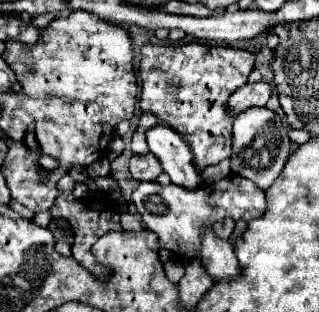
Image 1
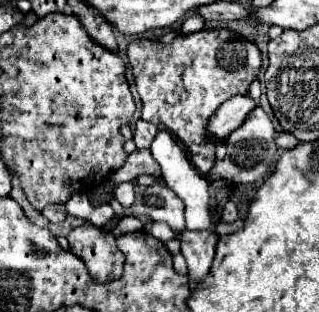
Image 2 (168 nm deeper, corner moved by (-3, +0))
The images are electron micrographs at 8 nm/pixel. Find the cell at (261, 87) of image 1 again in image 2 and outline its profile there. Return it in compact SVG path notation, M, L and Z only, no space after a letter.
M247 94L229 98L211 116L211 122L207 124L207 138L215 138L217 142L225 142L229 138L229 134L243 124L245 116L253 108L255 108L255 102Z

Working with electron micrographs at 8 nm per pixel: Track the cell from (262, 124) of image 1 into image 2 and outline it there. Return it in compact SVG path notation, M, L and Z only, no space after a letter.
M255 108L251 110L251 114L247 114L245 122L229 136L229 140L225 142L227 146L227 156L219 162L215 162L215 166L211 168L211 172L205 176L207 182L213 180L227 180L233 184L249 184L255 182L259 178L263 178L269 168L273 166L275 158L277 158L277 146L275 146L275 128L271 118L263 112L263 108Z

